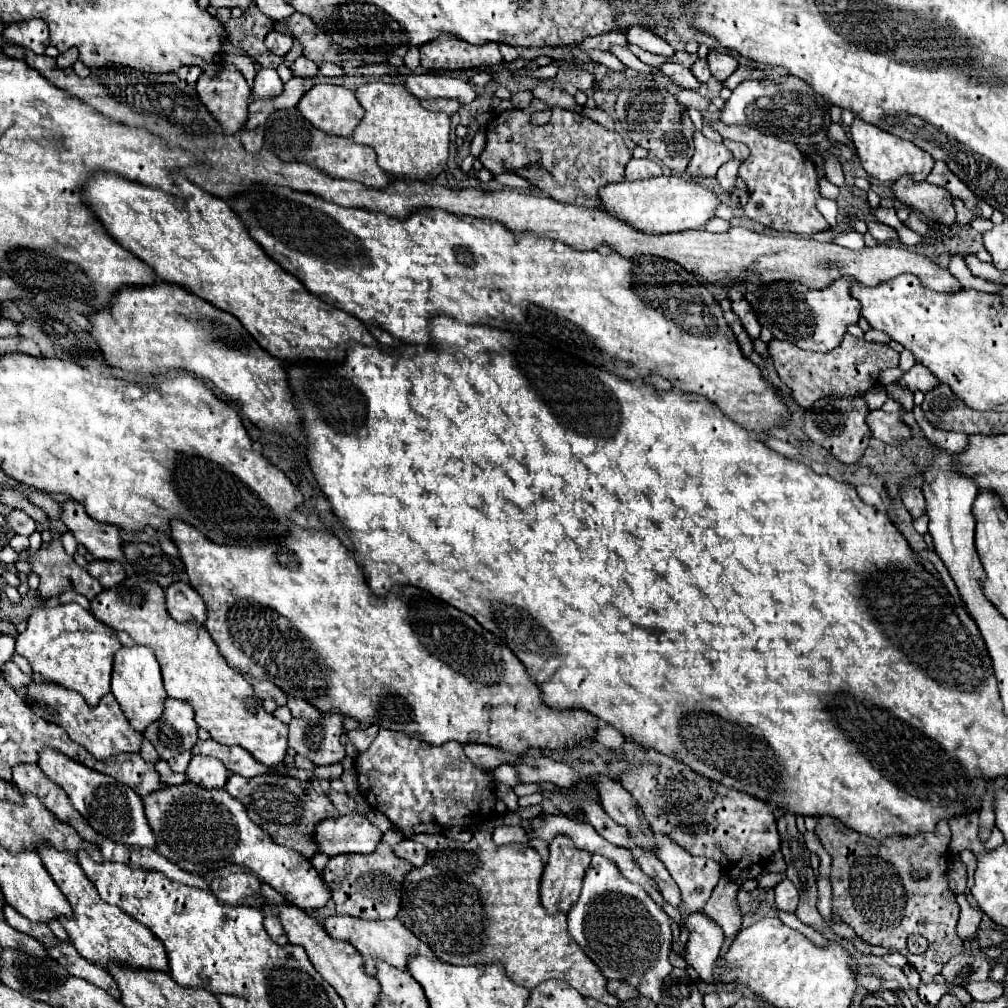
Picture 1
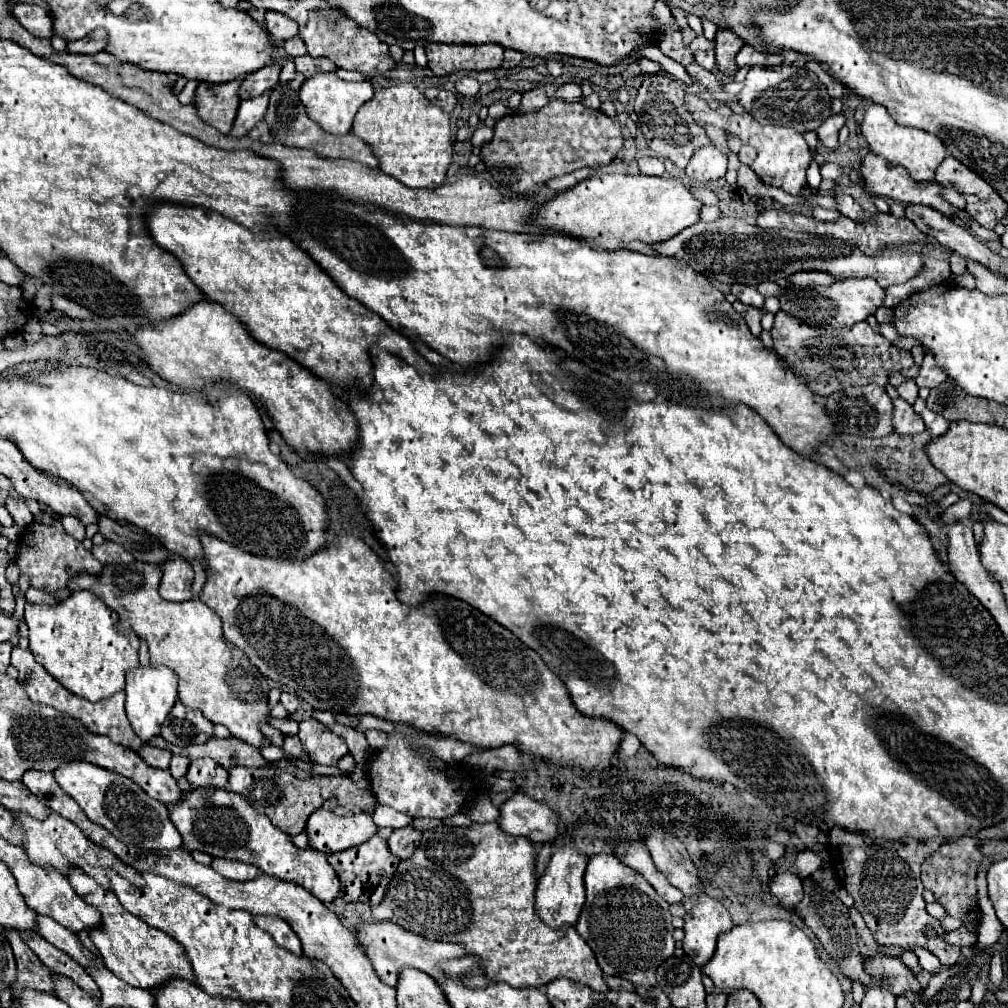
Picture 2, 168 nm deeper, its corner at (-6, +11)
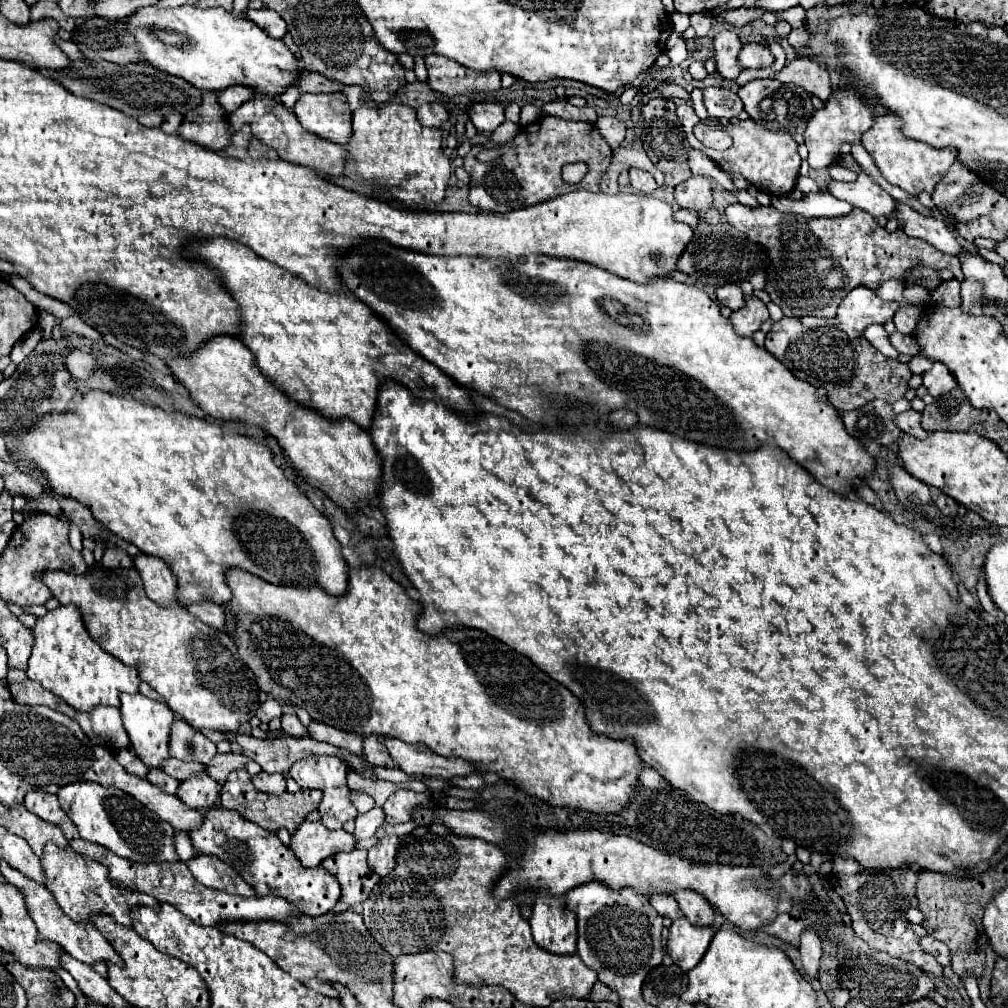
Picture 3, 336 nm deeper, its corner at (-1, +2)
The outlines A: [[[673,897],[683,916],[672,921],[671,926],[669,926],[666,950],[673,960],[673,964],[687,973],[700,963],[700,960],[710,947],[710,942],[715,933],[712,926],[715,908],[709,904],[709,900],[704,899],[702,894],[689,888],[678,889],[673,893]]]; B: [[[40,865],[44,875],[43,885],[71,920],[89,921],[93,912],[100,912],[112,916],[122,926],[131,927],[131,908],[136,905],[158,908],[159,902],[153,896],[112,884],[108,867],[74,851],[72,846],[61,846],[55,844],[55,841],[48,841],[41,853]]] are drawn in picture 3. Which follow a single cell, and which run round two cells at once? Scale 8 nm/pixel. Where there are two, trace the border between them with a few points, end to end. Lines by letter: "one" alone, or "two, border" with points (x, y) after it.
A: two, border (683, 916), (695, 925), (711, 926)
B: one

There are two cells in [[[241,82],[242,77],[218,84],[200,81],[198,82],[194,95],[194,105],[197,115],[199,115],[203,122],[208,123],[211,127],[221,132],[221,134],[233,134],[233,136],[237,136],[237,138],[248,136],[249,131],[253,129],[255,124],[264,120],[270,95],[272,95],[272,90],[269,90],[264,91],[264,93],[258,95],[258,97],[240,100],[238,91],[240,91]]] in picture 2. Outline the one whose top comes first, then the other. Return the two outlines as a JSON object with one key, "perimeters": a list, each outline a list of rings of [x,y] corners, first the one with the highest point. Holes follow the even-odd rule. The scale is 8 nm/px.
{"perimeters":[[[[242,77],[218,84],[206,83],[205,81],[198,82],[194,95],[194,105],[197,115],[199,115],[204,123],[208,123],[211,127],[221,132],[221,134],[230,134],[231,128],[234,125],[238,107],[240,107],[238,91],[240,91],[241,82]]],[[[272,90],[264,91],[263,94],[252,97],[252,99],[240,100],[240,107],[238,107],[230,134],[237,136],[237,138],[248,136],[249,131],[253,129],[255,124],[264,120],[270,95],[272,95]]]]}

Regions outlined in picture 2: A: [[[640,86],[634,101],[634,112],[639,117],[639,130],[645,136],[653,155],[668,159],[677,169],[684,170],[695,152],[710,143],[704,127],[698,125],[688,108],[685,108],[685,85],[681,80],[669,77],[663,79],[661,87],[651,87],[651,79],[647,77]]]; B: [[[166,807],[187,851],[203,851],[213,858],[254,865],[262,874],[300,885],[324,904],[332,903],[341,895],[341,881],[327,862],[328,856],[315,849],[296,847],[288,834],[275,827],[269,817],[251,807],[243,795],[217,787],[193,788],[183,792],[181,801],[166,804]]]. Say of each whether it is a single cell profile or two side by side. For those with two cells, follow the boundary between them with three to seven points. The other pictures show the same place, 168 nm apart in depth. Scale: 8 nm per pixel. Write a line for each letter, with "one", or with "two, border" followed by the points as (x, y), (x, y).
A: one
B: one

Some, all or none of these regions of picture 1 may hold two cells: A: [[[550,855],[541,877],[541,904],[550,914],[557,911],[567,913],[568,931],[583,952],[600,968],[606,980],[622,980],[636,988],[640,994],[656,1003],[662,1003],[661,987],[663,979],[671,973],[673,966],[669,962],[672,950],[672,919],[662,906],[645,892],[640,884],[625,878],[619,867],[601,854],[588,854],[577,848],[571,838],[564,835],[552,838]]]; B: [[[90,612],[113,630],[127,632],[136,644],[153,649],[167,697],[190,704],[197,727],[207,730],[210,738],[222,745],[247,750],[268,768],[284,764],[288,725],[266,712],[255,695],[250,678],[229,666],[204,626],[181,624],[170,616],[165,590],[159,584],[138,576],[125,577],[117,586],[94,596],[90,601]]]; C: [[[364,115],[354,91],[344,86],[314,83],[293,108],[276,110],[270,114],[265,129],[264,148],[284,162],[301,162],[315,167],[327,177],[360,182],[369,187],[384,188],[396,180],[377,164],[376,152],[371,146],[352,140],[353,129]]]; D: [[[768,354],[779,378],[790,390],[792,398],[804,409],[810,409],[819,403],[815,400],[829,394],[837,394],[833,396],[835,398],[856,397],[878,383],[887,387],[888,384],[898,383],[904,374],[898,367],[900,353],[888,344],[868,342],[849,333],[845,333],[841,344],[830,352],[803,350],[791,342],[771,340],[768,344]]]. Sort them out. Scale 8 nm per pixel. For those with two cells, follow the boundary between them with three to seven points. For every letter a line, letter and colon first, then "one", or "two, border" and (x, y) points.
A: two, border (592, 855), (582, 880), (578, 898), (568, 909), (567, 913)
B: one
C: two, border (296, 106), (296, 109), (304, 117), (323, 131), (351, 137)
D: two, border (897, 367), (891, 366), (884, 369), (877, 376), (878, 382)

